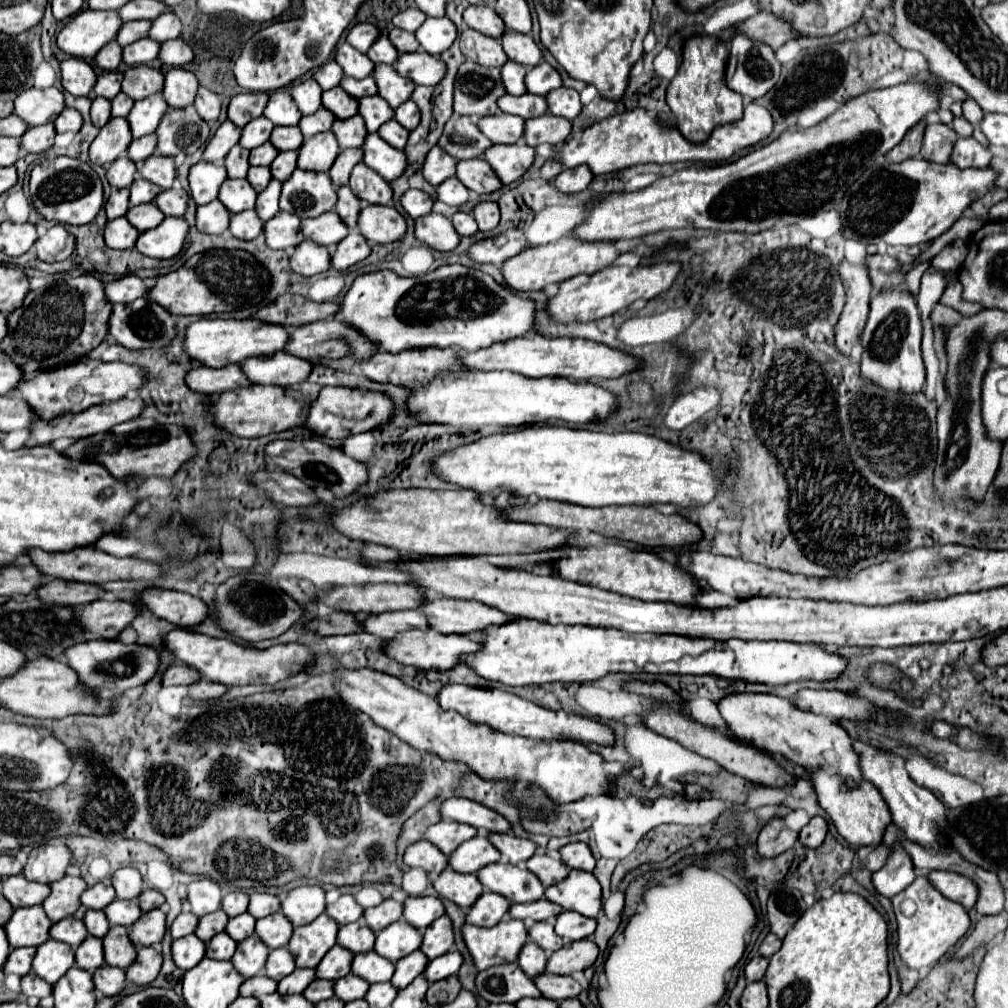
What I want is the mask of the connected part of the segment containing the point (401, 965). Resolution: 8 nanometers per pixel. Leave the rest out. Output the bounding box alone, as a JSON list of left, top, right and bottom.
[390,951,428,989]

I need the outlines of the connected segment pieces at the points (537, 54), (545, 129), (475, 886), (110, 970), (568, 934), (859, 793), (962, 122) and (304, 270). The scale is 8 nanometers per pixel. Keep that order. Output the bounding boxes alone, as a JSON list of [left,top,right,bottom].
[[502,31,542,67],[524,115,572,147],[434,867,484,909],[94,965,128,997],[556,911,596,941],[718,693,892,845],[952,115,972,137],[290,239,332,277]]

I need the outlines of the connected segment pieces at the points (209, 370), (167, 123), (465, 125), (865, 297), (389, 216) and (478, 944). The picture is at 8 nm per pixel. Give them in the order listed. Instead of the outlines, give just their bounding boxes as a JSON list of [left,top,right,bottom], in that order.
[[186,363,248,395],[156,107,210,155],[438,117,494,161],[836,261,872,355],[360,205,406,245],[462,917,528,971]]

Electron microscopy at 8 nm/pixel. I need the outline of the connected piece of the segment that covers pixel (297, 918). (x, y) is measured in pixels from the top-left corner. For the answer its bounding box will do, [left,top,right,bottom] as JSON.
[282,885,326,927]

